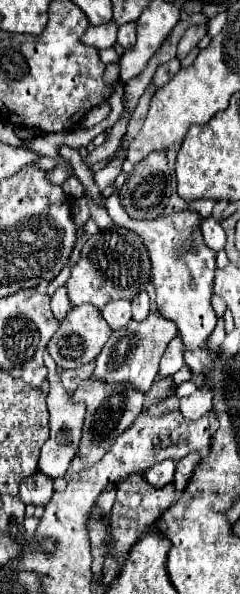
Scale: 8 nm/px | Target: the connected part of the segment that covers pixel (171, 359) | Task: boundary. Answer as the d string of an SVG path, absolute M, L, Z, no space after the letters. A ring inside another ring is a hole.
M174 337L168 343L168 347L166 347L166 351L164 351L162 359L160 359L160 371L158 371L158 375L160 377L172 377L178 369L182 369L184 367L182 353L184 353L182 351L182 343L180 343L178 337Z

